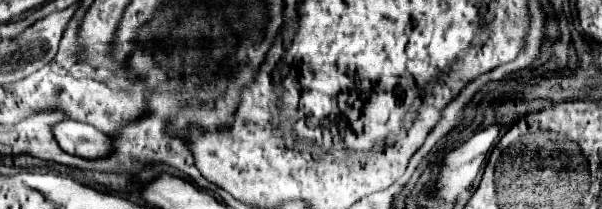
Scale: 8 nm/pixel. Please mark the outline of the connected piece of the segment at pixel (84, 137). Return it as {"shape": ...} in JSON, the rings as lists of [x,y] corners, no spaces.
{"shape":[[[66,119],[60,125],[56,125],[54,137],[66,153],[86,157],[86,159],[108,157],[114,149],[112,139],[108,135],[104,135],[102,131],[98,131],[86,123],[78,123],[78,121]]]}

